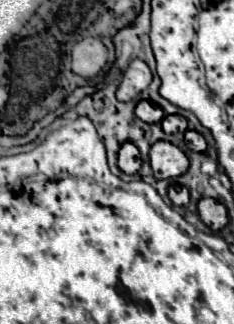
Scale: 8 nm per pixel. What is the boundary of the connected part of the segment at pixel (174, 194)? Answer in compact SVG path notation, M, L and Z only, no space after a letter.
M173 183L169 187L169 199L175 203L175 205L187 205L189 203L189 191L179 185L179 183Z

